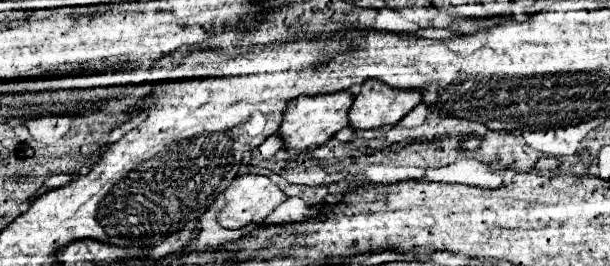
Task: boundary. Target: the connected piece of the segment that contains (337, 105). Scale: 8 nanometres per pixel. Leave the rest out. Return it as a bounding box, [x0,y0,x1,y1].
[278,92,352,154]

